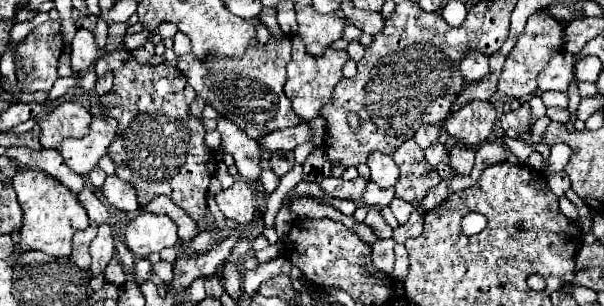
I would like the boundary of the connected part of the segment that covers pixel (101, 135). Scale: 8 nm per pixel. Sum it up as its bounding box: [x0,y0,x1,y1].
[57,118,117,176]

